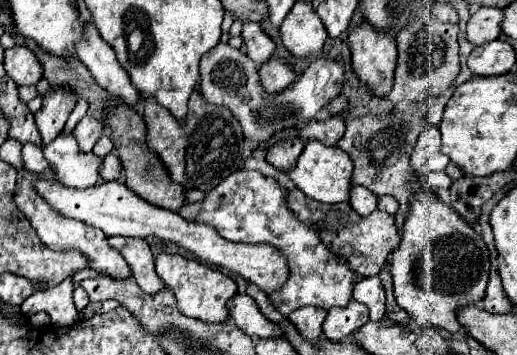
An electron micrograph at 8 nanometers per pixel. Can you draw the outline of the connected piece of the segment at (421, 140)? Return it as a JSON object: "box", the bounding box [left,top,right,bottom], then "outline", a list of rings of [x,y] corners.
{"box":[410,125,450,175],"outline":[[[428,125],[418,137],[410,165],[418,175],[428,175],[432,171],[442,171],[450,163],[450,157],[440,149],[440,129],[438,125]]]}

